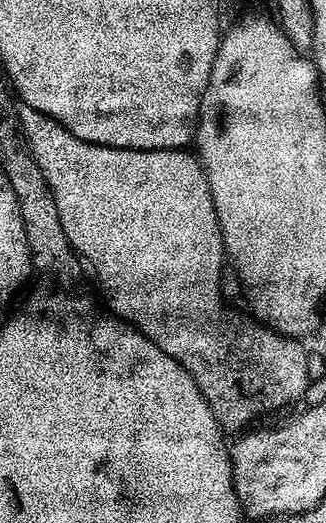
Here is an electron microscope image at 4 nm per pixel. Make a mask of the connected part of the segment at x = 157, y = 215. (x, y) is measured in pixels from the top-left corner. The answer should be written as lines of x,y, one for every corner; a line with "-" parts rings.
18,105
20,115
20,127
24,127
24,135
30,144
32,155
36,163
40,163
40,171
44,171
44,179
48,179
48,187
52,187
52,195
56,199
56,211
60,211
60,223
64,226
64,235
68,235
70,246
74,248
79,258
90,260
90,265
94,268
94,273
98,276
98,285
102,288
100,292
101,300
105,308
109,309
115,317
122,318
128,325
135,325
139,331
164,355
172,355
176,363
180,363
196,379
204,399
208,399
208,407
212,407
212,415
216,415
218,424
223,430
238,429
242,431
247,428
249,421
257,419
261,413
270,413
273,409
282,409
285,405
290,405
293,401
298,401
306,393
306,388
310,385
310,361
306,358
306,349
301,340
293,337
285,337
283,333
278,333
270,329
261,321
245,312
237,313
234,309
229,309
222,302
222,297
218,294
218,280
222,277
222,261
224,265
224,246
222,243
222,232
220,223
216,219
216,207
212,203
212,195
208,187
206,173
202,169
202,163
193,152
186,149
157,149
156,151
144,151
143,149
117,149
116,147
104,147
96,143
88,143
84,139
76,139
72,131
68,131
56,119
44,115
27,105

